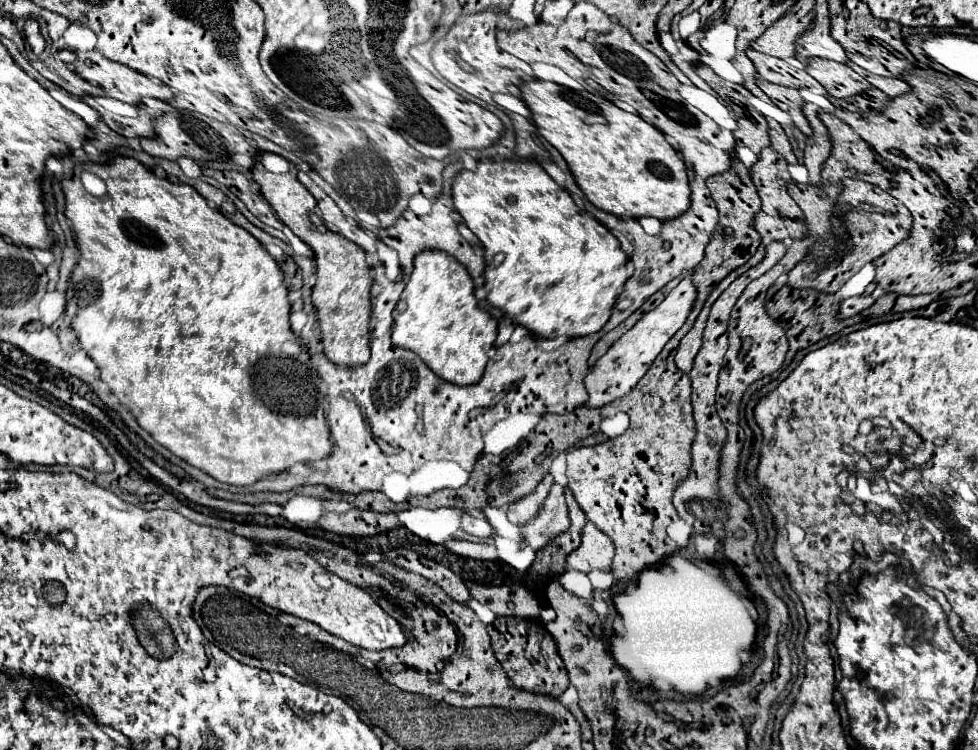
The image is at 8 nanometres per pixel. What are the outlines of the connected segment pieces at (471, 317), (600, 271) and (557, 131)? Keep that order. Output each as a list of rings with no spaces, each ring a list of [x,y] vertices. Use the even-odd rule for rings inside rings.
[[[422,252],[394,310],[392,342],[412,350],[440,378],[456,386],[476,384],[496,340],[496,320],[478,308],[468,270],[444,252]]]
[[[502,160],[502,162],[478,162],[474,172],[460,172],[454,178],[452,184],[452,198],[454,198],[454,208],[456,212],[464,218],[466,226],[478,236],[478,240],[484,246],[484,260],[486,260],[486,272],[484,272],[484,288],[488,290],[488,304],[500,308],[510,320],[514,320],[518,326],[528,328],[530,332],[534,332],[540,338],[556,338],[556,336],[568,336],[568,338],[578,338],[578,336],[586,336],[586,334],[594,334],[598,332],[610,318],[612,306],[616,302],[616,298],[620,296],[626,278],[628,278],[628,256],[622,252],[620,242],[616,236],[612,236],[612,232],[602,226],[598,220],[594,220],[586,210],[578,208],[572,200],[572,196],[560,188],[548,174],[546,170],[536,164],[536,162],[510,162],[510,160]],[[494,254],[504,254],[504,262],[496,268],[490,268],[490,262],[494,258]]]
[[[530,80],[520,84],[522,100],[532,112],[532,120],[538,132],[564,156],[586,198],[600,210],[616,214],[620,218],[642,218],[654,216],[660,222],[674,220],[690,208],[690,186],[686,166],[678,152],[666,142],[664,134],[642,120],[638,114],[620,110],[610,100],[604,100],[592,92],[568,90],[554,82]]]

